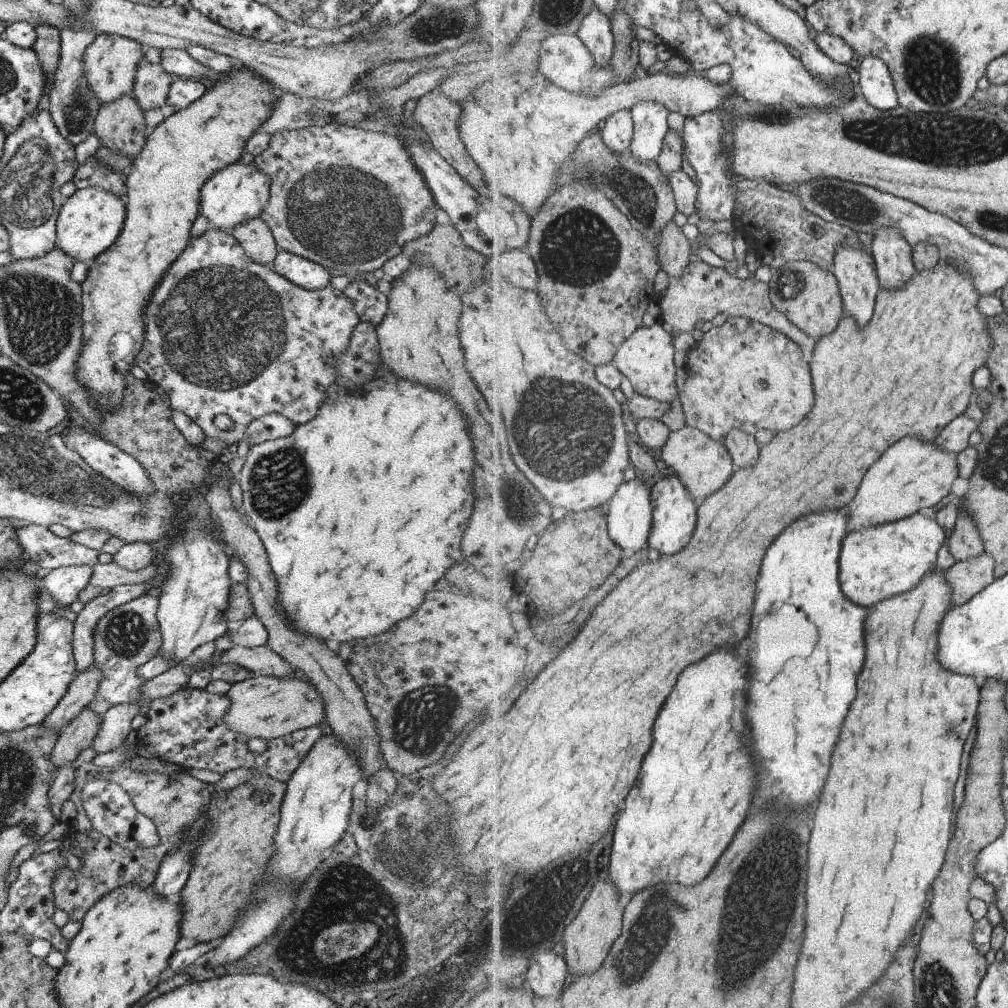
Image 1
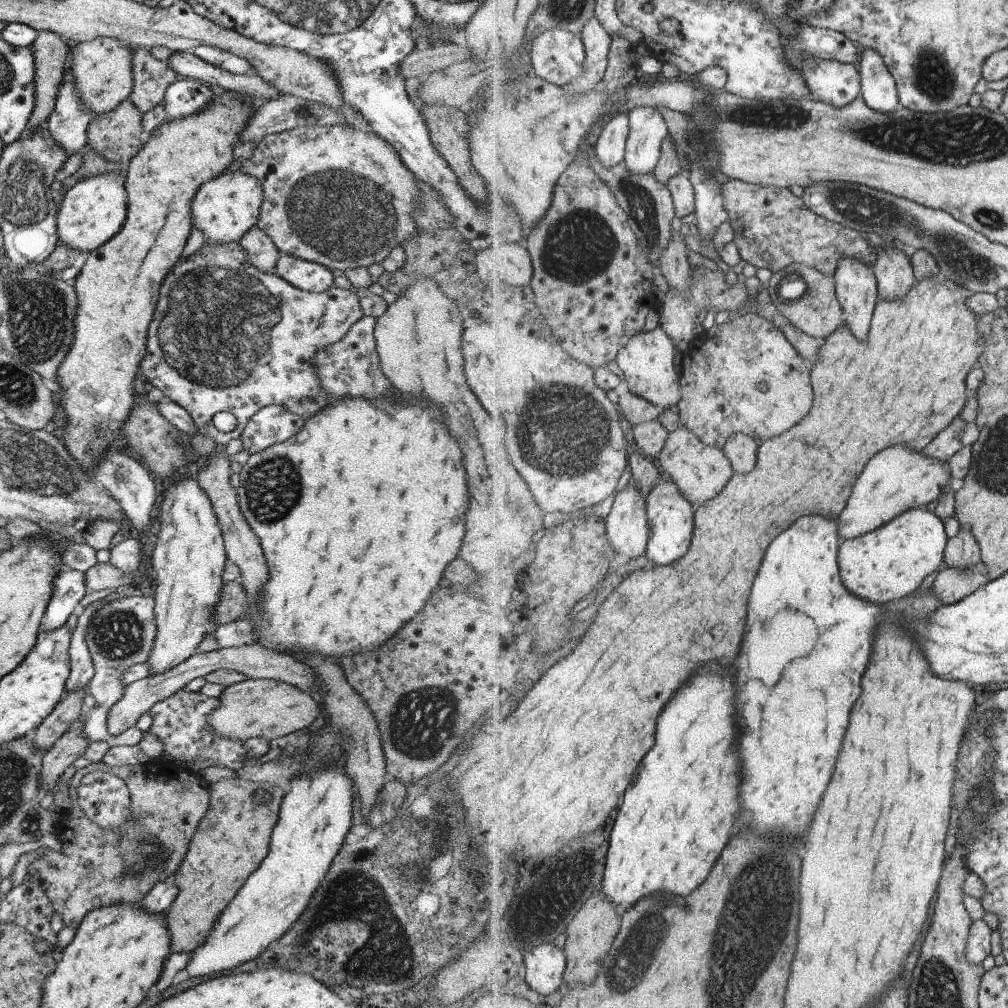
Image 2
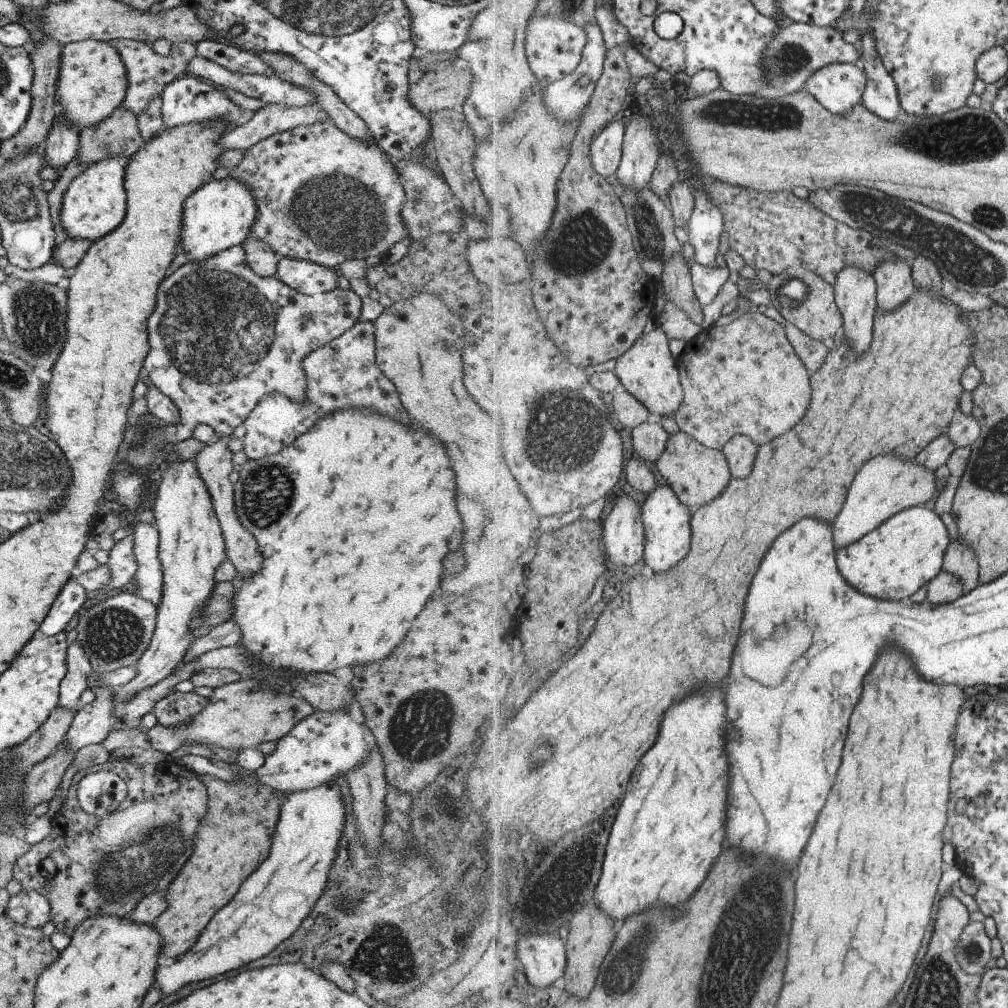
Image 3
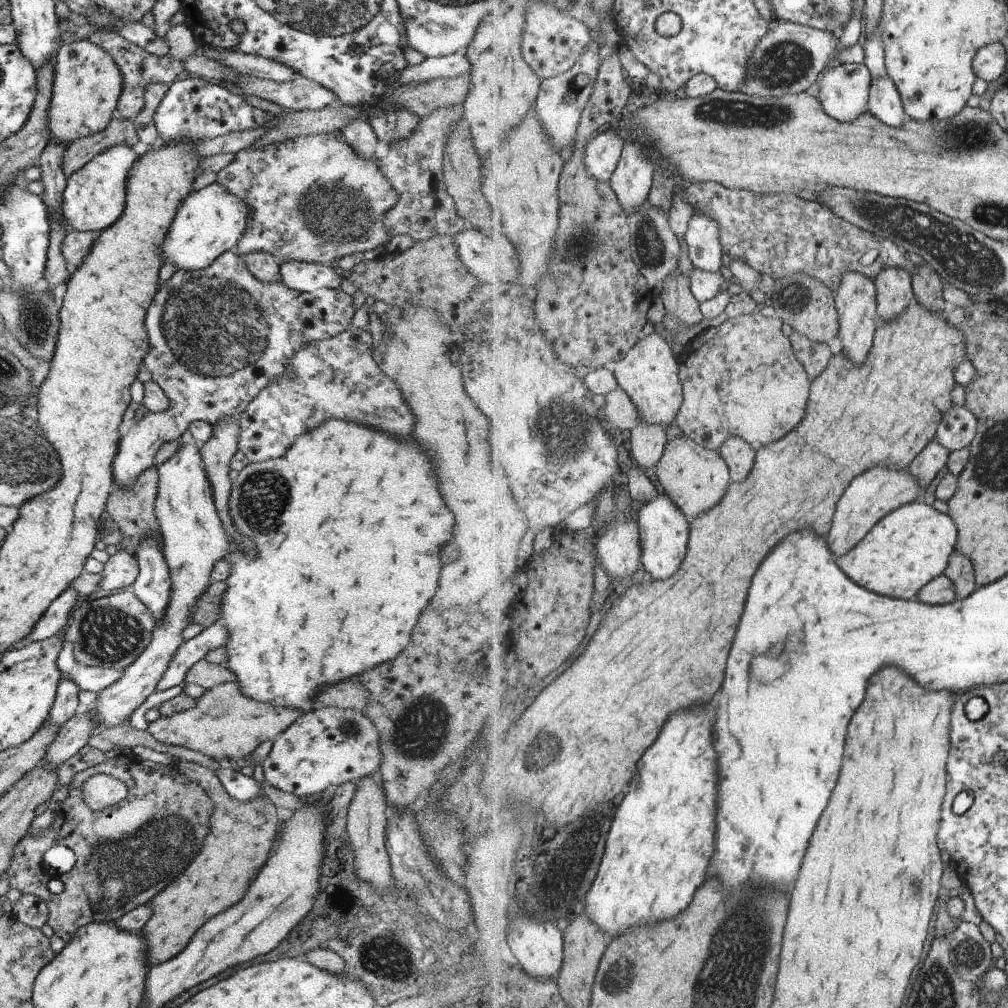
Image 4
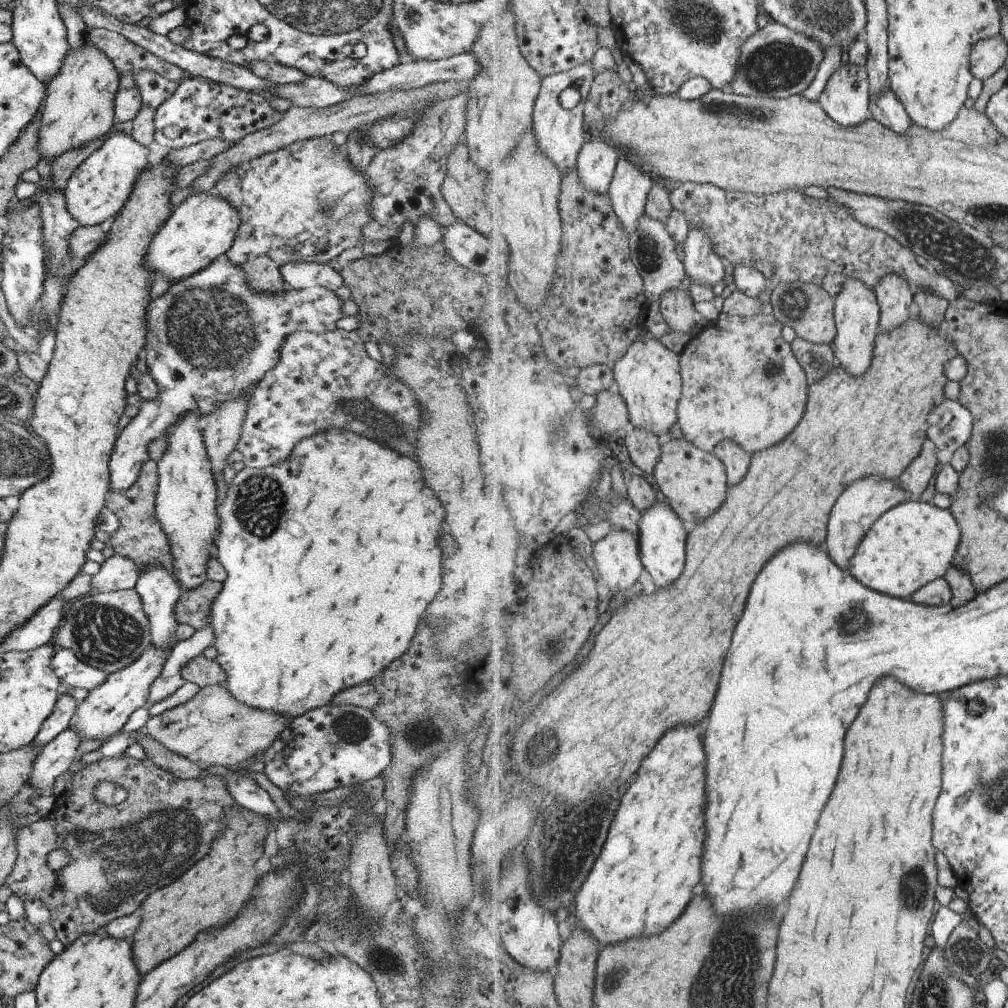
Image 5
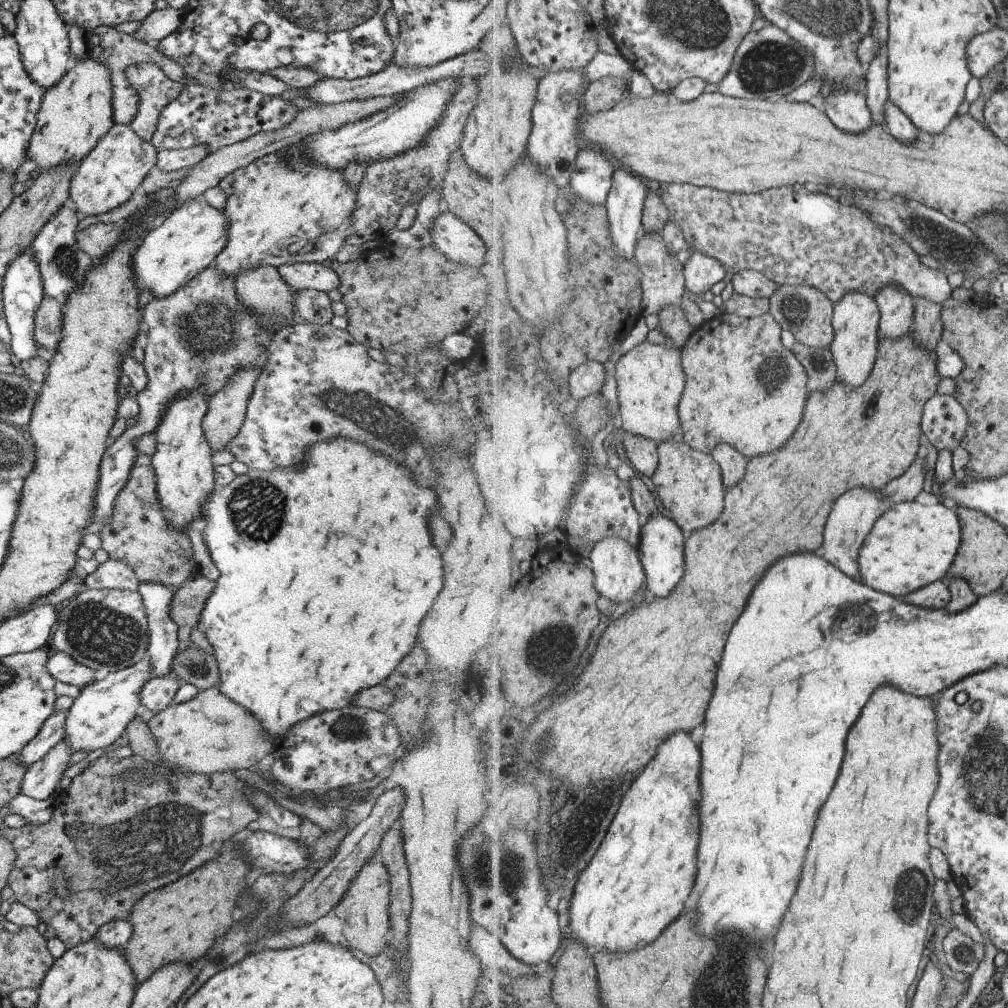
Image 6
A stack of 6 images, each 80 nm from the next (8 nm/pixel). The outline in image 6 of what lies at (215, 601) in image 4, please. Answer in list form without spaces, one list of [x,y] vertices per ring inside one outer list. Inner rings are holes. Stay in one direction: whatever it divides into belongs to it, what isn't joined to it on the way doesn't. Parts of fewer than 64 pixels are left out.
[[[194,574],[175,591],[170,602],[169,616],[179,626],[189,626],[195,630],[203,605],[212,593],[215,581],[203,575]]]

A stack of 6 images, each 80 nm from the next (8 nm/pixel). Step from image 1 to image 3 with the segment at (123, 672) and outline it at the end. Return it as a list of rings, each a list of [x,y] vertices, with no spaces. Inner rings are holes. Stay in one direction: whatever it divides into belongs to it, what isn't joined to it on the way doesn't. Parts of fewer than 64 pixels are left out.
[[[128,591],[101,602],[88,602],[77,617],[75,641],[83,647],[92,672],[99,675],[133,665],[145,652],[154,629],[156,608],[147,599]],[[100,687],[89,688],[94,694],[92,702],[76,709],[66,736],[57,746],[57,749],[71,749],[73,752],[90,744],[101,741],[113,730],[112,709],[113,702],[110,692],[113,688]]]

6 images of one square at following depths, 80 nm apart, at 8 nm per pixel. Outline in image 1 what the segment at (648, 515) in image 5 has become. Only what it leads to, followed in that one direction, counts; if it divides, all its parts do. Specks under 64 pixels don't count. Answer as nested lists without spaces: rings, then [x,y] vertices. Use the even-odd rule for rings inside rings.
[[[677,476],[657,478],[653,487],[651,500],[654,505],[654,528],[651,529],[648,545],[661,554],[675,554],[683,550],[697,528],[697,506],[695,497]]]

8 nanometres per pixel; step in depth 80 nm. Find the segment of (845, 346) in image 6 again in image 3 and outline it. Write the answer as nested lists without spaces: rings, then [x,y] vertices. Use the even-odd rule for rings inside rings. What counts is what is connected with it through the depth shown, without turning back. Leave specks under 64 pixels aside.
[[[849,264],[838,274],[834,290],[838,307],[844,316],[844,336],[851,341],[857,352],[865,352],[874,341],[874,320],[879,309],[878,286],[874,273]]]

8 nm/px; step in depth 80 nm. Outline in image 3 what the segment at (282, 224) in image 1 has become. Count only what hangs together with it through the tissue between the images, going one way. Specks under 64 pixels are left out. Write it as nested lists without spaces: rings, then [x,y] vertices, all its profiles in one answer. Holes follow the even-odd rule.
[[[330,120],[313,123],[312,125],[299,125],[256,142],[245,150],[243,159],[239,164],[230,169],[227,177],[243,183],[251,191],[257,212],[250,228],[250,234],[253,234],[260,241],[266,242],[279,258],[287,257],[313,261],[315,264],[337,270],[339,264],[345,262],[345,260],[361,260],[361,258],[369,258],[369,256],[371,258],[377,256],[379,259],[383,259],[389,247],[404,237],[408,238],[406,226],[400,219],[400,208],[406,199],[405,192],[398,179],[398,172],[395,170],[394,162],[390,160],[372,139],[371,141],[362,141],[348,137],[347,134],[339,130]]]

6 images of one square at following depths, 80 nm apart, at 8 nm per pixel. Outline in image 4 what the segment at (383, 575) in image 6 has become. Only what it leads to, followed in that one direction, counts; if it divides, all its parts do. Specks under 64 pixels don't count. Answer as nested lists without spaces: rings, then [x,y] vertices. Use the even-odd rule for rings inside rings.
[[[329,419],[323,421],[320,425],[317,425],[313,430],[307,431],[305,434],[299,435],[294,439],[293,444],[286,450],[284,455],[279,455],[277,458],[269,459],[266,462],[258,462],[253,465],[245,464],[245,466],[238,472],[237,478],[231,482],[230,495],[228,498],[229,514],[231,515],[234,527],[240,532],[241,535],[248,536],[254,542],[256,546],[256,557],[254,559],[247,559],[240,551],[237,551],[232,545],[228,554],[225,556],[225,560],[230,564],[230,575],[224,580],[226,587],[225,592],[222,594],[220,602],[220,618],[219,621],[222,625],[226,626],[228,630],[228,639],[225,646],[227,667],[236,678],[236,682],[240,691],[244,694],[244,697],[252,698],[256,701],[263,701],[271,705],[279,705],[286,707],[293,705],[298,709],[309,710],[312,696],[316,693],[317,689],[322,686],[336,683],[345,679],[354,678],[360,675],[364,670],[373,668],[378,664],[385,661],[392,661],[398,654],[406,647],[409,642],[412,628],[417,622],[417,616],[419,612],[427,606],[427,602],[431,600],[431,596],[435,594],[435,588],[437,588],[437,576],[439,576],[439,568],[441,568],[441,562],[439,562],[439,548],[451,538],[451,528],[453,528],[453,514],[447,510],[447,506],[443,504],[441,496],[439,496],[439,490],[437,490],[437,476],[435,476],[435,466],[431,462],[431,458],[419,448],[419,444],[415,440],[397,440],[381,430],[362,425],[353,421],[344,421],[343,419]]]

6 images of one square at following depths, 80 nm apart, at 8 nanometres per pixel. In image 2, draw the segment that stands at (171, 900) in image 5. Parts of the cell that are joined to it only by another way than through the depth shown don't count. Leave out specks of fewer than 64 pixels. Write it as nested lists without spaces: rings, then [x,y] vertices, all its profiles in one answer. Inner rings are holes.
[[[222,779],[208,784],[208,807],[200,818],[187,850],[173,874],[179,892],[165,912],[166,927],[171,936],[170,952],[191,953],[209,936],[221,911],[231,902],[245,879],[260,865],[268,851],[271,831],[278,819],[284,788],[275,783]]]

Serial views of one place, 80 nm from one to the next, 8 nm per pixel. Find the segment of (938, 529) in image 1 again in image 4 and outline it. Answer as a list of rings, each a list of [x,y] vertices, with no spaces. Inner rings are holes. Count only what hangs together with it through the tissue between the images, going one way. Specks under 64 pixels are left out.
[[[920,500],[911,503],[881,519],[870,533],[849,553],[838,557],[838,565],[853,582],[877,595],[895,598],[914,598],[928,582],[941,576],[958,544],[958,526],[949,514],[941,514]]]

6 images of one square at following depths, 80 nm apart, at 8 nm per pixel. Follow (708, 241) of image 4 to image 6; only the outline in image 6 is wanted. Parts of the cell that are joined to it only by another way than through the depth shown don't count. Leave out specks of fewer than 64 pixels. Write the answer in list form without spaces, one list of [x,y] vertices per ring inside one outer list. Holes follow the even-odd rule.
[[[689,249],[689,253],[690,257],[684,265],[687,290],[701,294],[711,290],[717,282],[725,278],[726,268],[720,260],[706,252],[691,252]]]

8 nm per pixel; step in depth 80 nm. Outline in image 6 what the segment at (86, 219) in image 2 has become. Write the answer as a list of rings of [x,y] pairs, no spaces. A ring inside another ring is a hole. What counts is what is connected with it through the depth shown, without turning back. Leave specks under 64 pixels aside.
[[[113,124],[74,169],[67,192],[69,200],[75,204],[75,212],[83,218],[85,216],[95,216],[101,214],[101,212],[113,210],[119,204],[123,204],[125,200],[129,200],[131,193],[139,190],[140,182],[147,176],[147,172],[153,166],[156,154],[154,146],[150,142],[141,140],[129,127]]]

